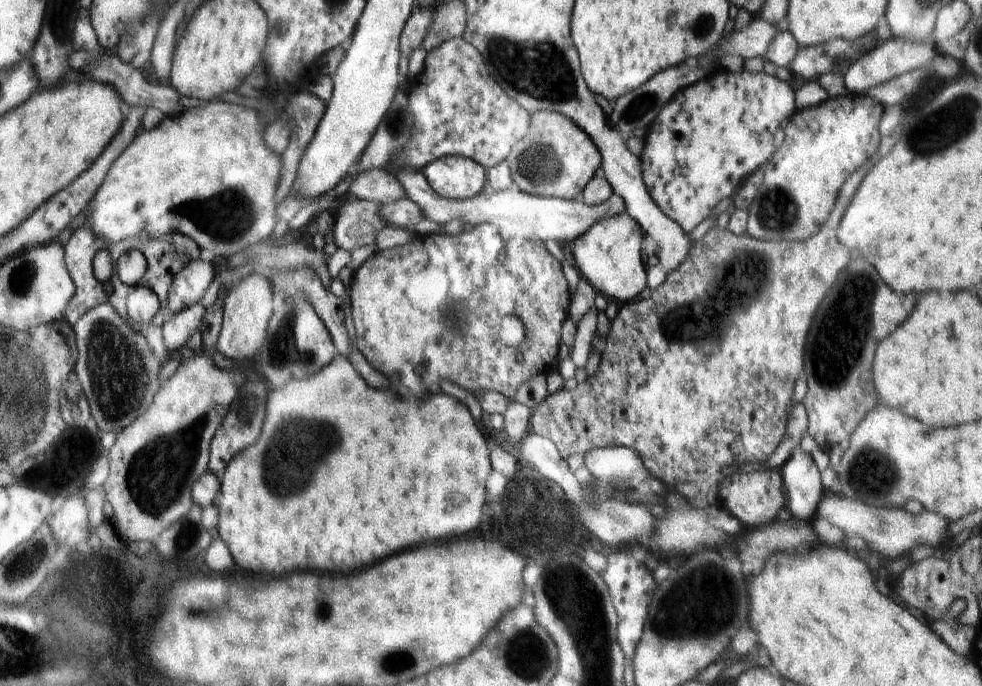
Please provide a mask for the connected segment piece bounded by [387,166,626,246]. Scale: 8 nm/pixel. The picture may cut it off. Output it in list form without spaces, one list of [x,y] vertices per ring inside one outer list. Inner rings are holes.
[[[387,167],[388,170],[391,170],[393,175],[396,176],[396,180],[400,182],[400,186],[404,188],[406,196],[412,202],[418,204],[418,208],[422,208],[422,216],[426,220],[432,220],[432,222],[438,222],[438,224],[444,224],[450,221],[453,221],[456,218],[462,218],[464,223],[479,225],[479,224],[488,224],[503,230],[513,236],[520,236],[528,240],[540,240],[540,242],[546,242],[546,240],[554,240],[558,242],[559,245],[573,245],[594,222],[598,220],[608,220],[608,218],[616,218],[618,214],[624,214],[626,212],[626,206],[624,206],[624,201],[617,194],[612,193],[612,196],[598,204],[598,206],[588,206],[584,200],[580,201],[575,199],[559,199],[558,197],[541,197],[538,195],[531,195],[525,193],[517,187],[510,188],[508,190],[502,190],[502,192],[494,192],[491,188],[487,187],[480,194],[474,196],[470,200],[448,200],[448,198],[442,198],[435,193],[435,190],[428,184],[424,173],[417,172],[409,167],[404,167],[400,169],[391,169]]]

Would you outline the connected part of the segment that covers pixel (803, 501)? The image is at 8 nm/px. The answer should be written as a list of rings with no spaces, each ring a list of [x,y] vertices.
[[[795,448],[780,469],[783,478],[784,491],[788,495],[788,509],[798,518],[816,517],[818,504],[825,490],[820,480],[820,471],[816,467],[811,454]]]

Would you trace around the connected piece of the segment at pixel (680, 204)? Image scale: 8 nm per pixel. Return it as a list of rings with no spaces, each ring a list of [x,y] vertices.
[[[764,71],[762,74],[722,72],[684,87],[660,108],[658,116],[643,133],[644,144],[639,157],[648,194],[670,220],[690,234],[702,220],[712,215],[720,200],[732,197],[749,175],[770,160],[776,128],[780,128],[797,109],[795,92],[789,83]]]

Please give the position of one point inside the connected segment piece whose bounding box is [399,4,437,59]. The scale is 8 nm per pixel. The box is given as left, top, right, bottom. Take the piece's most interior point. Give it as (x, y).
(416, 28)

